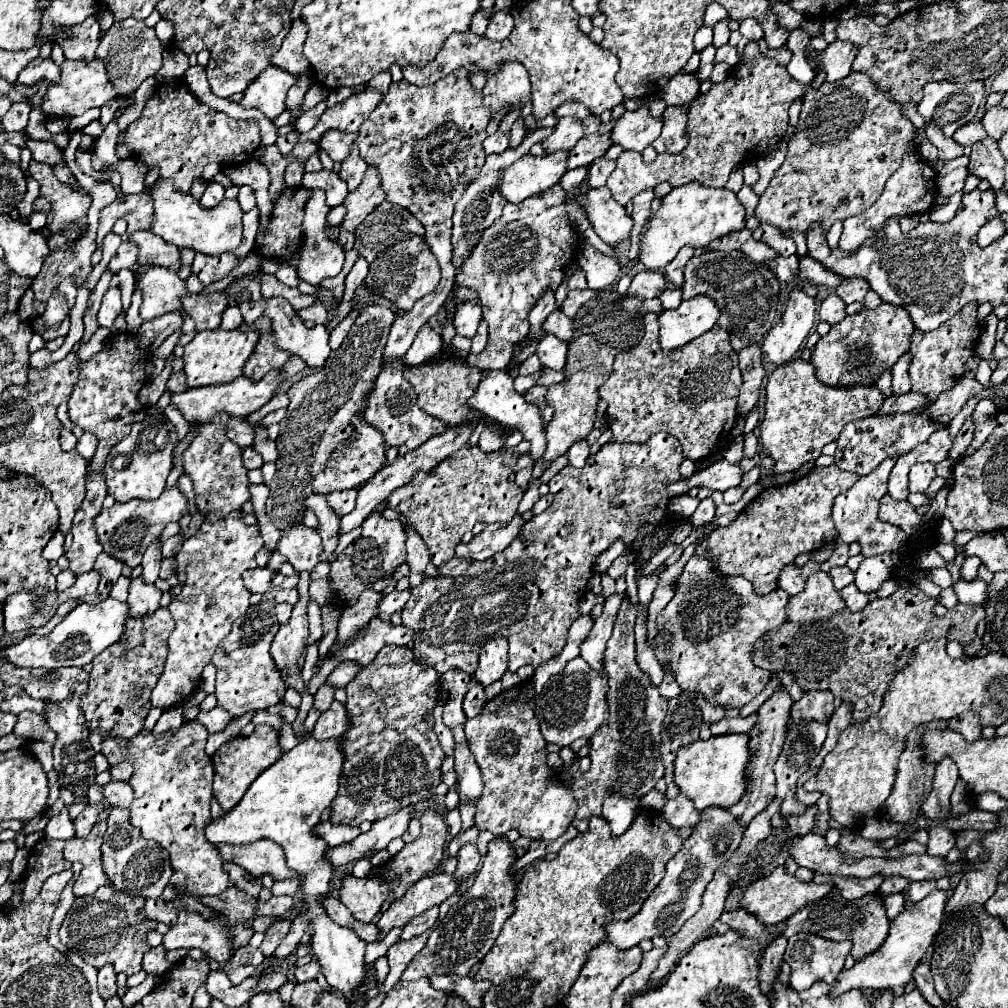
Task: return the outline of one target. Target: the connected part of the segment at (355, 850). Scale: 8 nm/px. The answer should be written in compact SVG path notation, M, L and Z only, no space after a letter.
M404 807L402 811L372 823L372 829L368 833L360 833L358 839L354 839L352 843L340 845L340 847L328 847L328 853L326 853L328 861L334 867L342 867L362 857L370 857L372 851L386 849L392 839L404 835L410 823L410 813L412 813L412 807Z

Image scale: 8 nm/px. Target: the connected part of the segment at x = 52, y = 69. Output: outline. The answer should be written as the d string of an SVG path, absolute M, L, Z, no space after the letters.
M36 57L34 61L30 61L30 63L20 71L16 83L34 87L34 85L40 83L40 81L46 81L46 83L58 83L58 81L60 81L60 67L58 67L50 57L48 57L48 59Z

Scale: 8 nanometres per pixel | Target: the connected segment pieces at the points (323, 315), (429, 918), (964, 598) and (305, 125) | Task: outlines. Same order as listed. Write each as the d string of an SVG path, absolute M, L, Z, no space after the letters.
M316 299L316 303L312 303L310 307L306 307L306 309L302 309L300 311L300 315L302 315L302 319L306 321L306 319L312 319L312 321L316 321L318 325L322 323L322 325L326 325L330 319L328 319L328 313L324 311L324 303L322 301L318 301Z
M432 907L428 913L424 913L424 915L412 919L412 923L408 923L408 925L402 929L400 939L402 939L402 941L408 941L408 939L412 939L412 937L416 937L416 935L422 935L424 931L428 931L428 929L436 923L436 919L438 919L438 907Z
M960 579L954 585L954 591L960 603L980 603L980 605L986 603L986 583L982 579L974 579L970 583Z
M318 103L316 107L312 107L312 109L308 109L308 111L304 111L304 115L296 121L296 125L294 125L294 129L298 131L298 133L306 133L306 131L310 131L316 123L318 123L318 119L320 119L320 115L324 113L324 109L326 109L326 103Z

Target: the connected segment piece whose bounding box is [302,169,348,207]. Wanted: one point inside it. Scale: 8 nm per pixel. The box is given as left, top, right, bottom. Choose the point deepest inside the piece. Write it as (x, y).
(335, 188)

